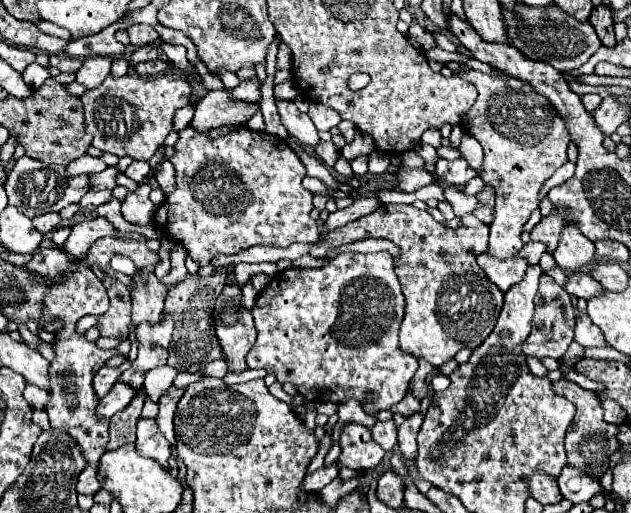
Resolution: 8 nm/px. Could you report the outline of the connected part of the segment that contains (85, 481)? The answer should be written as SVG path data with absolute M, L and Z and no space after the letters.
M87 464L85 470L79 474L77 492L87 494L87 496L95 496L99 488L101 488L101 484L97 484L97 464Z

